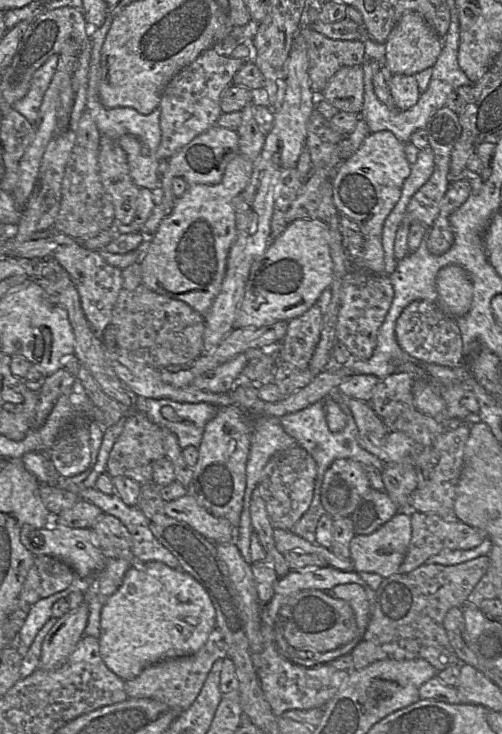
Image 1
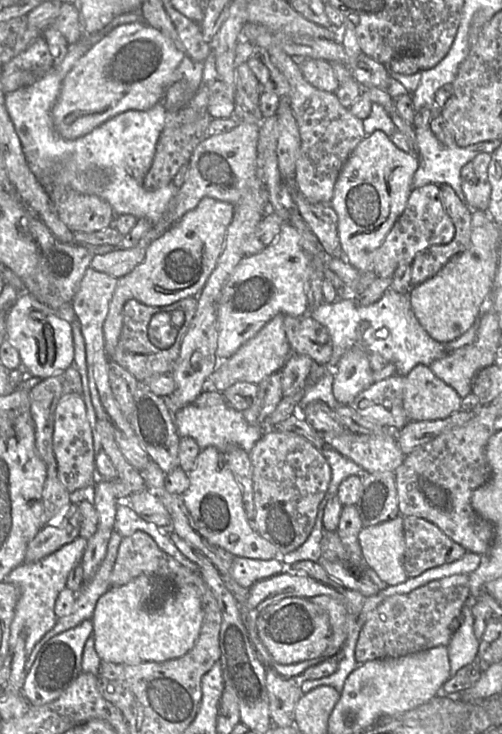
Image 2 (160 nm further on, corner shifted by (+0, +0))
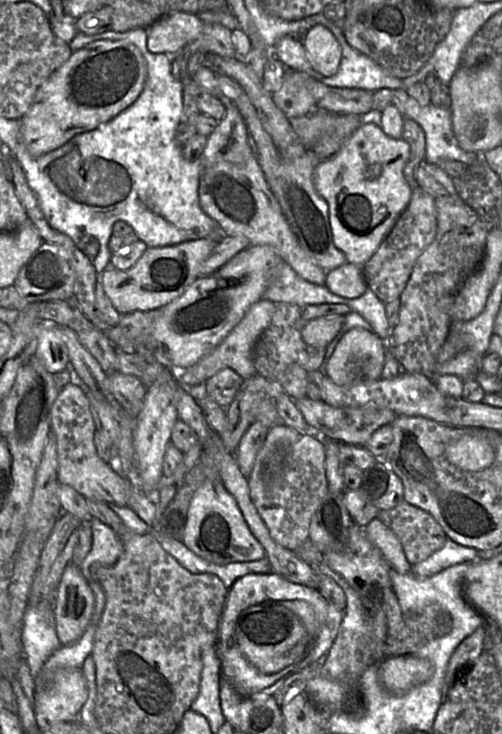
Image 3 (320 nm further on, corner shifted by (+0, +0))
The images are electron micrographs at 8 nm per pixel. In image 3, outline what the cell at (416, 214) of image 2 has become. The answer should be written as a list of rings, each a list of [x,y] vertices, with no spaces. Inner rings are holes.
[[[418,185],[413,189],[407,208],[400,215],[396,224],[376,252],[361,269],[368,288],[382,302],[400,298],[417,258],[433,242],[436,233],[437,214],[435,198]]]

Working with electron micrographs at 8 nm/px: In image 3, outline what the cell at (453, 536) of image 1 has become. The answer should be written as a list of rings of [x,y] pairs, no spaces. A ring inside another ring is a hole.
[[[405,500],[395,508],[381,510],[377,518],[397,536],[411,566],[441,549],[448,539],[429,513]]]

